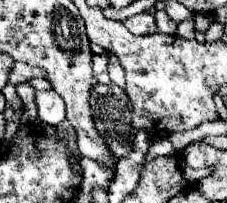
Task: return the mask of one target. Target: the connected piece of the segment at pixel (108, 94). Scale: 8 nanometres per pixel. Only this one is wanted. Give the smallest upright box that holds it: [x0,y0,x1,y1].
[90,84,134,158]

